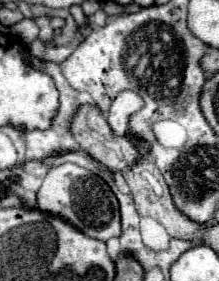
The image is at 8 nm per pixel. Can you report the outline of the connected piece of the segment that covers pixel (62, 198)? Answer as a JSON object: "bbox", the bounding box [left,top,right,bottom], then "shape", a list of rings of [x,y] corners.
{"bbox":[36,164,122,242],"shape":[[[62,164],[50,168],[36,194],[36,200],[38,200],[38,210],[64,218],[66,222],[74,224],[80,232],[84,232],[90,238],[106,242],[122,234],[118,200],[114,192],[100,176],[78,164]]]}

